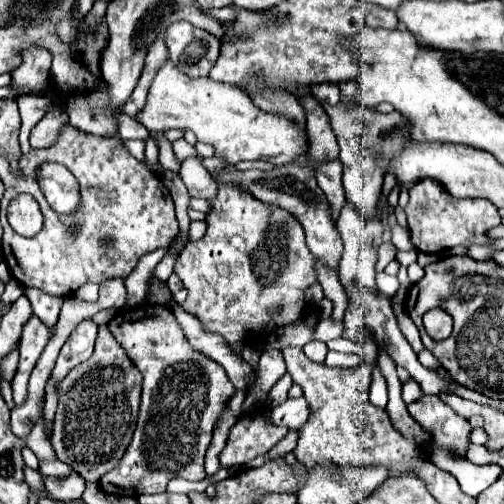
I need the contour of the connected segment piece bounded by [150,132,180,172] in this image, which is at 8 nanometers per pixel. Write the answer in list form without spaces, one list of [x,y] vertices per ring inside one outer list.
[[[150,132],[150,136],[158,142],[158,160],[164,168],[170,168],[174,172],[180,170],[180,164],[176,162],[174,158],[174,152],[172,152],[172,142],[162,134],[162,132]]]

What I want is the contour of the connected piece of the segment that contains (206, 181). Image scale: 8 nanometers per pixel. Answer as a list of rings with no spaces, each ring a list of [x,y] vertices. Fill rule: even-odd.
[[[190,158],[186,160],[186,172],[182,172],[182,180],[188,186],[188,190],[192,192],[194,198],[204,198],[210,200],[216,196],[216,186],[214,180],[210,178],[208,170],[202,166],[200,158]]]

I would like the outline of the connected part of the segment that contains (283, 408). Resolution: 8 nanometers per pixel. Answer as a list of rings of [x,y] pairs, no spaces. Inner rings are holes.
[[[304,398],[286,400],[284,404],[270,410],[270,420],[272,420],[274,426],[284,426],[288,430],[304,426],[304,422],[308,420],[306,400]]]

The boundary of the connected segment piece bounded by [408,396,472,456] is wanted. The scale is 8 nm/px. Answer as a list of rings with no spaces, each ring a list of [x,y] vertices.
[[[424,396],[422,400],[408,406],[410,416],[432,434],[438,446],[450,448],[456,456],[464,456],[470,434],[466,418],[454,414],[438,396]]]

